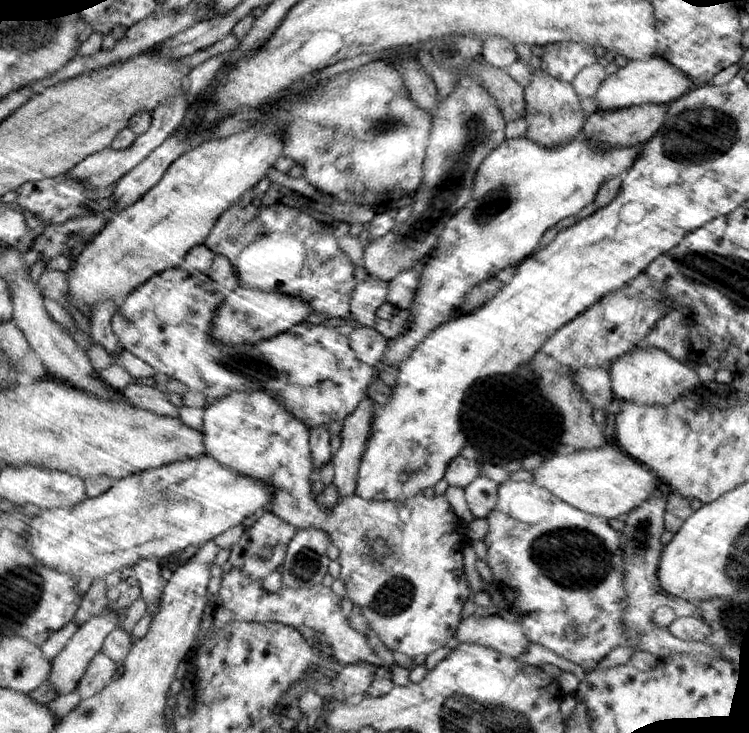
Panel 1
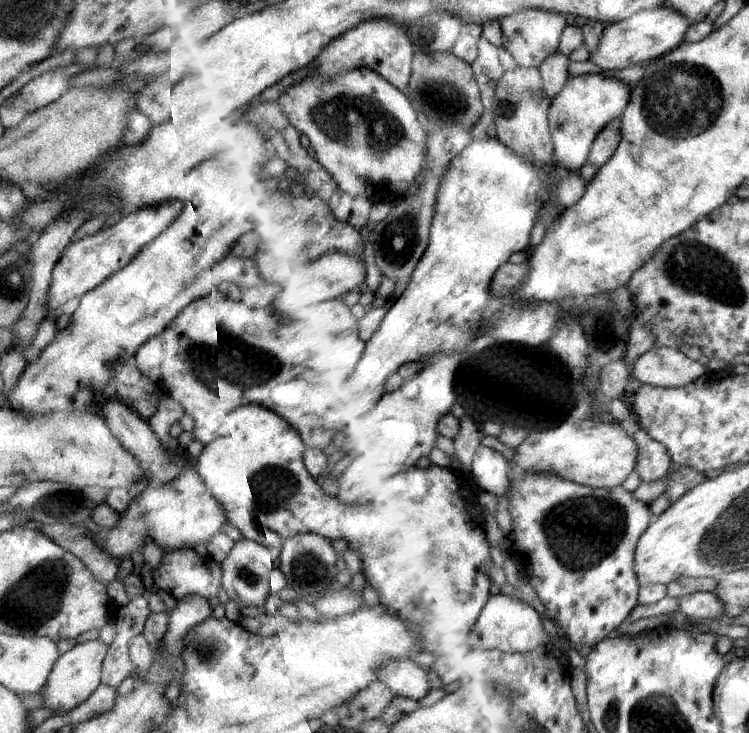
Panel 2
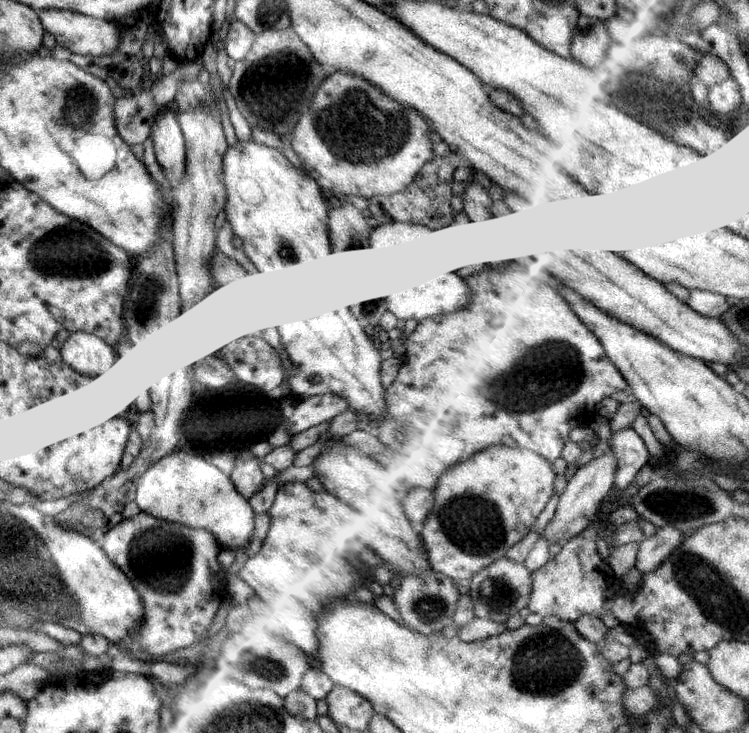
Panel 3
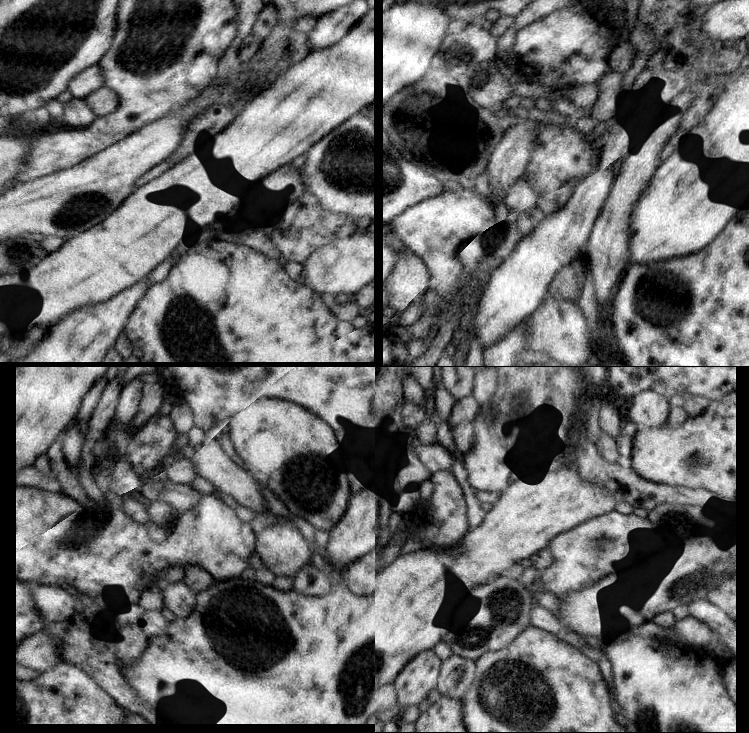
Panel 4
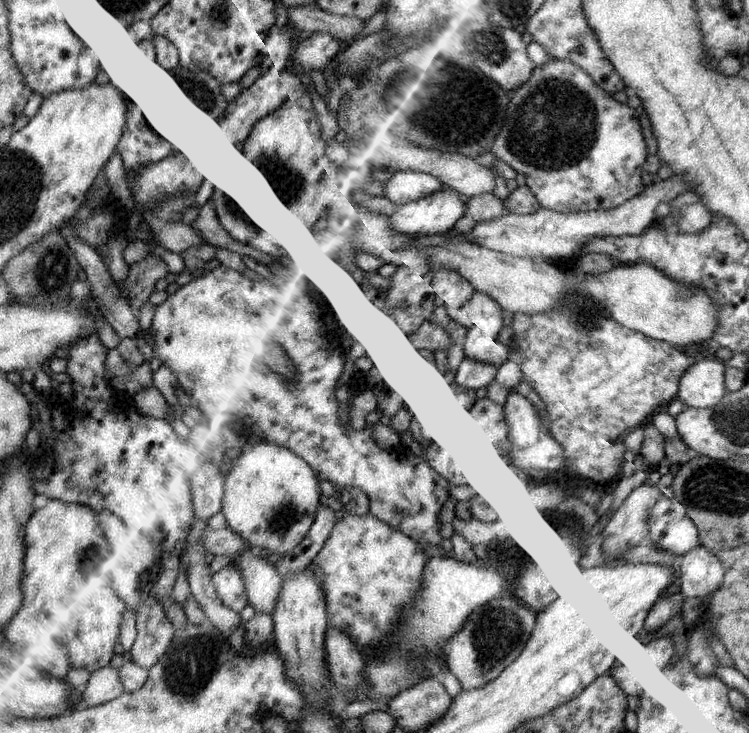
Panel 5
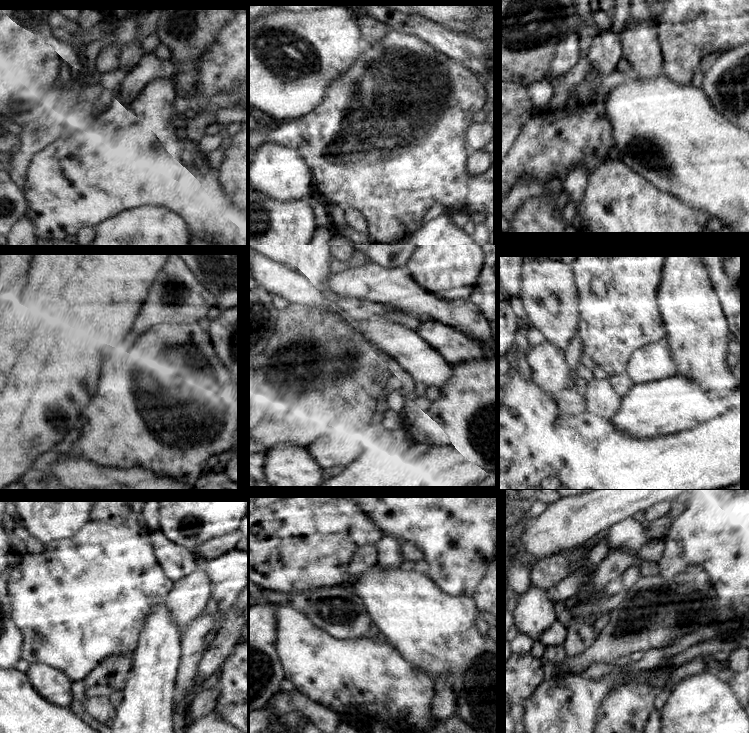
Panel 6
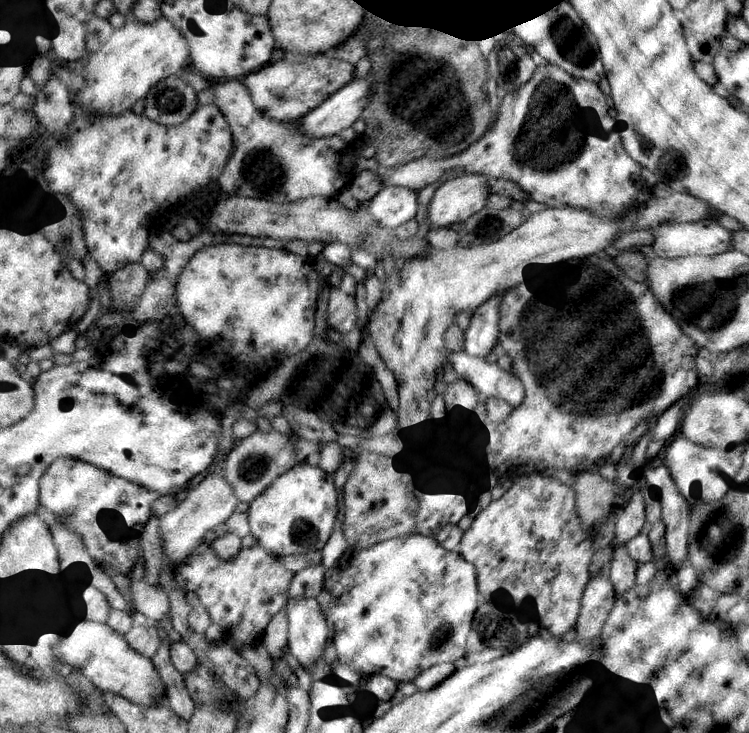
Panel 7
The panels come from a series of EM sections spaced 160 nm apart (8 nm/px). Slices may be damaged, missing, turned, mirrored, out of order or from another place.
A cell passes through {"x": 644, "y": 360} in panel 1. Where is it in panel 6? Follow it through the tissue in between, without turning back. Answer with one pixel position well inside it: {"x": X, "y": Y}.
{"x": 277, "y": 173}

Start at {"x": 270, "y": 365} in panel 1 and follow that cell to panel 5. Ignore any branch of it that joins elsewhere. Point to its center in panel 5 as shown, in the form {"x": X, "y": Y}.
{"x": 211, "y": 335}

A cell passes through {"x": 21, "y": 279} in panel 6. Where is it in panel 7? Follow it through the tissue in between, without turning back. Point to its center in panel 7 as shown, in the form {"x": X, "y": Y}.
{"x": 703, "y": 22}

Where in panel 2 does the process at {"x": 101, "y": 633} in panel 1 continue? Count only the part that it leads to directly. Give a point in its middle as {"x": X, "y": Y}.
{"x": 79, "y": 673}

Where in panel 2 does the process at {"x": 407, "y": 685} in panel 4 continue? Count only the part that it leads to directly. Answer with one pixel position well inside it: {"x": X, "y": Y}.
{"x": 411, "y": 679}

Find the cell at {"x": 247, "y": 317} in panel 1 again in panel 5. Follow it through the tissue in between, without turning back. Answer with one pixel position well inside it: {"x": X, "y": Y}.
{"x": 438, "y": 213}

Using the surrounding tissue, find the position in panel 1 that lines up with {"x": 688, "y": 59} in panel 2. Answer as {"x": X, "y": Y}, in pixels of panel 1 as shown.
{"x": 710, "y": 101}

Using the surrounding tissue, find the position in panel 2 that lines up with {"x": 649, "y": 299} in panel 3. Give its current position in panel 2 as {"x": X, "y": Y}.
{"x": 125, "y": 258}

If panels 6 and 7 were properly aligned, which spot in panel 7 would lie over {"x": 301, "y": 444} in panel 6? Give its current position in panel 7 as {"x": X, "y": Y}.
{"x": 434, "y": 192}

